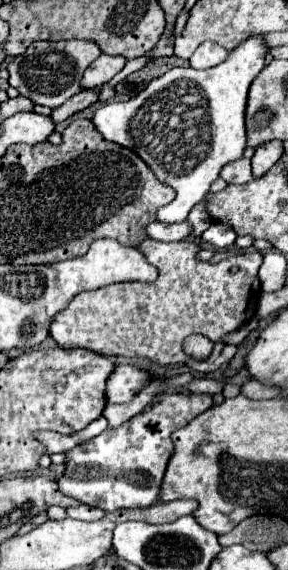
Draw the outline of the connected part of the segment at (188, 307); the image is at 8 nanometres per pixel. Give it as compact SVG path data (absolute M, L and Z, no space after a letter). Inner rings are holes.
M144 239L138 245L138 251L160 251L158 279L154 283L114 283L76 295L70 305L54 317L50 325L52 339L62 349L82 347L104 355L138 355L158 361L160 365L186 363L202 373L216 371L222 365L220 353L226 345L222 337L248 323L256 311L260 297L258 269L262 255L242 253L220 263L208 263L196 261L196 243L160 243L152 239ZM232 267L238 267L238 271L232 273ZM190 335L204 335L214 343L208 359L198 361L184 353L182 343Z

